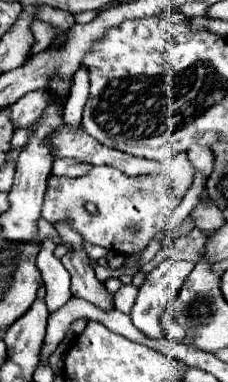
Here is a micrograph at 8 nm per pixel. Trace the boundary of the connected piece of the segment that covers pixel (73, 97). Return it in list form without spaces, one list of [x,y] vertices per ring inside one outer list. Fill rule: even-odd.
[[[82,67],[74,73],[74,85],[72,85],[72,93],[66,101],[64,107],[64,121],[66,125],[70,125],[72,129],[80,127],[80,119],[82,119],[82,109],[84,103],[88,99],[88,71],[84,71]]]

